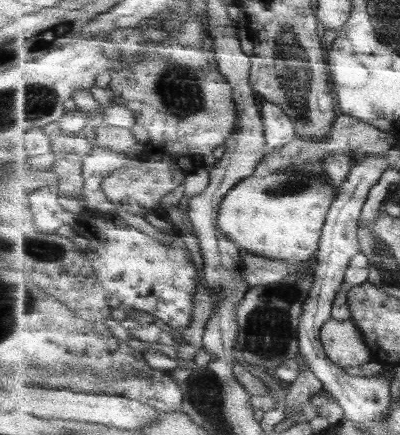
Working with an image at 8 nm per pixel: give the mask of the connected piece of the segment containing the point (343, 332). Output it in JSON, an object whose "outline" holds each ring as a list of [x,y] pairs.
{"outline":[[[331,318],[321,328],[320,338],[328,357],[341,368],[363,366],[372,360],[368,340],[351,318],[346,321]]]}

